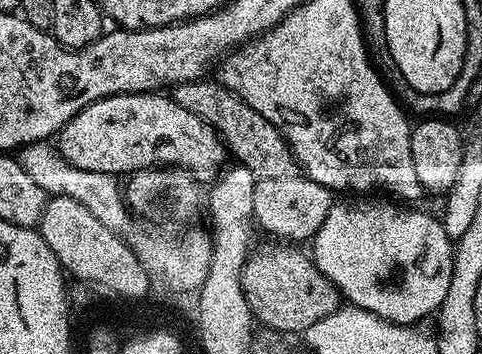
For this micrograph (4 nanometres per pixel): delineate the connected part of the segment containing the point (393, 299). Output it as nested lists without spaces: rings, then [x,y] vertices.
[[[347,197],[344,203],[332,202],[325,225],[316,233],[313,258],[317,269],[333,281],[340,296],[350,306],[360,307],[390,323],[415,325],[426,315],[434,316],[441,301],[449,293],[453,277],[453,240],[445,233],[442,222],[423,211],[414,211],[414,206],[392,201],[387,197]]]

